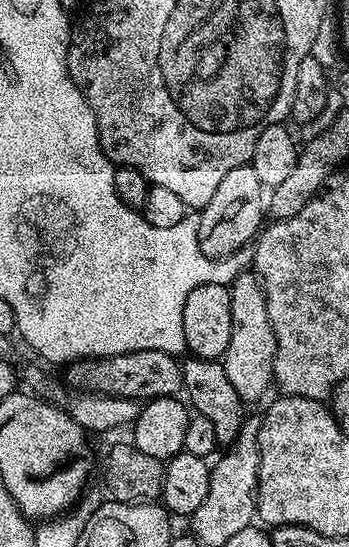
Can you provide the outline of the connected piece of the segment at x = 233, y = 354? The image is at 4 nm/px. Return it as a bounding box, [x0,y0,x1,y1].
[222,270,276,405]

